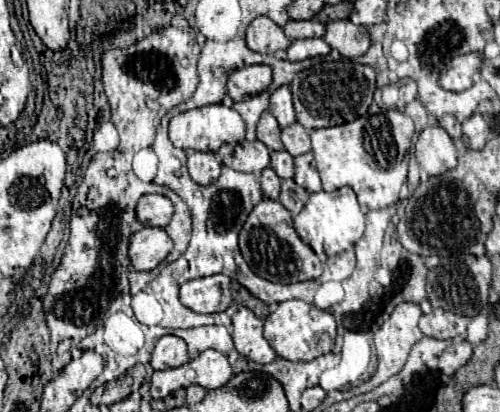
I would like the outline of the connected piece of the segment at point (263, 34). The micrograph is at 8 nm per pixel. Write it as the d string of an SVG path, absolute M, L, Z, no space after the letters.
M256 17L250 23L246 31L246 43L256 53L276 53L290 47L290 39L284 35L282 27L268 17Z

